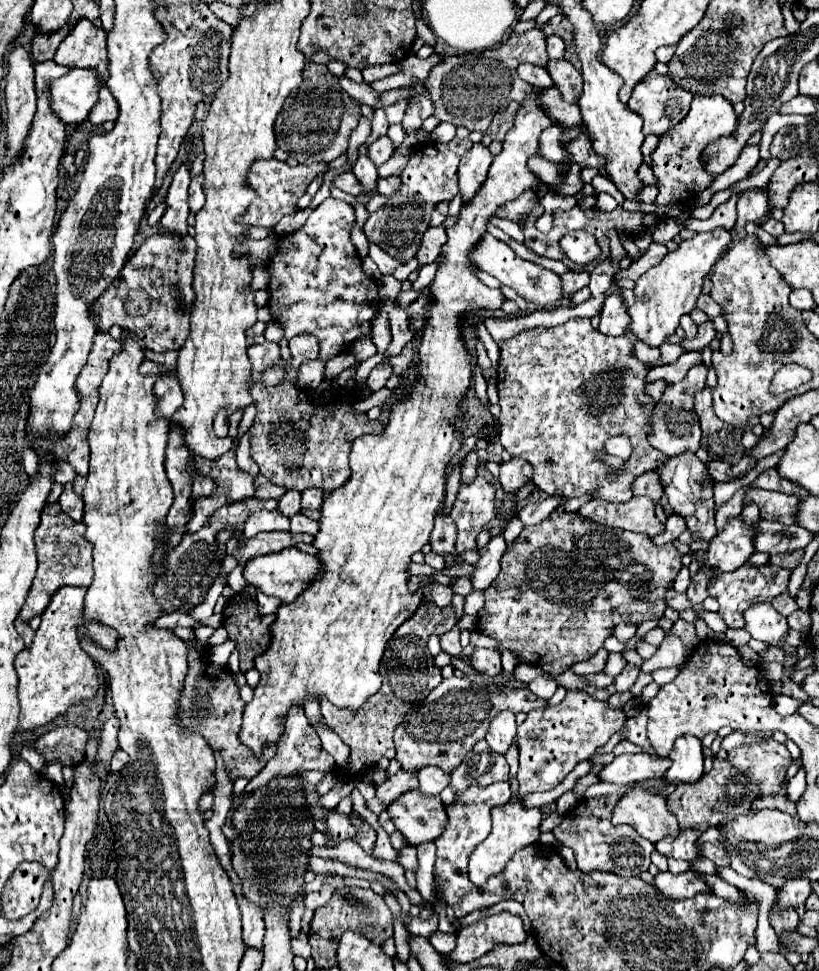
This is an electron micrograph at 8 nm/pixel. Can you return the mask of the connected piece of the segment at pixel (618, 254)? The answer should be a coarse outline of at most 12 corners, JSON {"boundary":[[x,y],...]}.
{"boundary":[[616,230],[605,233],[610,239],[611,261],[619,267],[626,251]]}

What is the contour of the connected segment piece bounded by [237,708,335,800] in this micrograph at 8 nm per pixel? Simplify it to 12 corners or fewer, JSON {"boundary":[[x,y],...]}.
{"boundary":[[291,708],[275,758],[253,776],[237,800],[275,778],[305,770],[331,772],[303,708]]}

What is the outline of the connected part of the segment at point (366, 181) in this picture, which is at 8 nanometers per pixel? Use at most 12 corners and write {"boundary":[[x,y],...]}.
{"boundary":[[359,146],[353,174],[369,194],[377,184],[377,166],[367,156],[367,146]]}

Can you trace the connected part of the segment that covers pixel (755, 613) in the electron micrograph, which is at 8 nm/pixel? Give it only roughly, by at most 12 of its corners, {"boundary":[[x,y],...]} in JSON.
{"boundary":[[755,602],[747,608],[745,630],[787,652],[785,676],[793,672],[795,648],[781,642],[787,618],[771,604]]}

